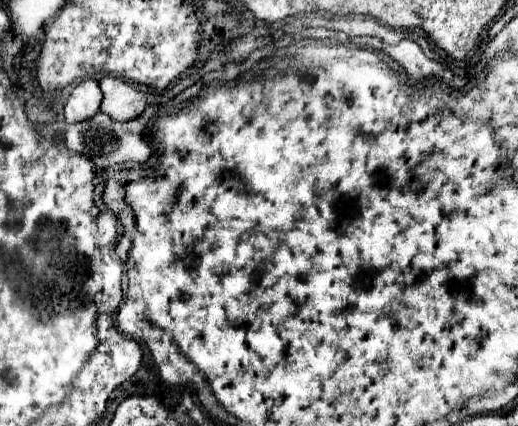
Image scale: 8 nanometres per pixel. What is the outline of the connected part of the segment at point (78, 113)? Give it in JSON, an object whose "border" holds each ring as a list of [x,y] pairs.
{"border":[[[83,80],[73,88],[69,100],[65,104],[65,120],[67,122],[81,122],[91,118],[91,114],[99,112],[101,104],[101,90],[97,80]]]}

